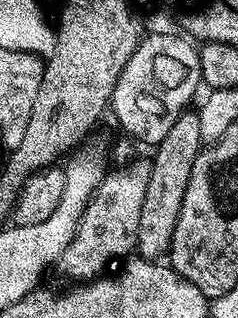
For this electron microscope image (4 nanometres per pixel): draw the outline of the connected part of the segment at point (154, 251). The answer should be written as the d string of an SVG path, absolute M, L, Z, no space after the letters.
M185 110L170 126L166 138L155 145L151 153L150 182L146 182L146 199L142 201L142 215L138 218L138 234L135 251L145 260L156 260L169 251L174 238L174 226L178 226L178 210L182 210L182 198L186 194L186 182L190 182L190 170L194 158L198 158L202 145L202 129L198 126L198 111Z

